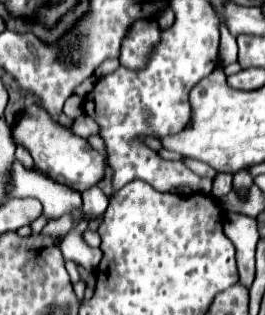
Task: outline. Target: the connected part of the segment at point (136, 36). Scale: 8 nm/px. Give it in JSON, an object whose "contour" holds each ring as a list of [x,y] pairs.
{"contour":[[[156,19],[136,21],[122,43],[120,65],[128,69],[142,69],[148,63],[148,55],[156,47],[156,41],[160,41],[160,27]]]}

